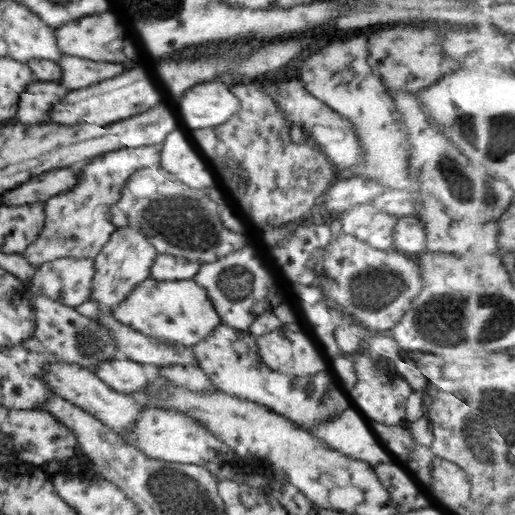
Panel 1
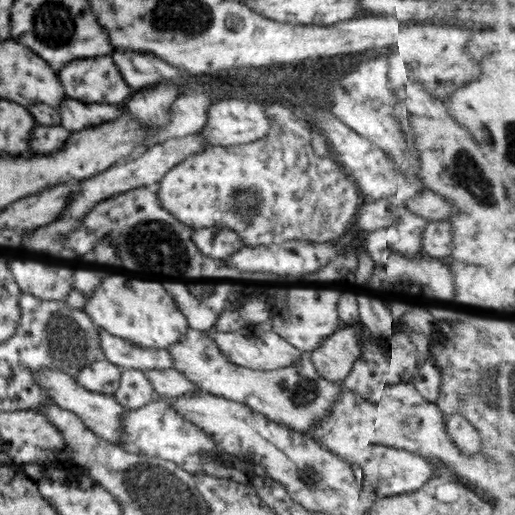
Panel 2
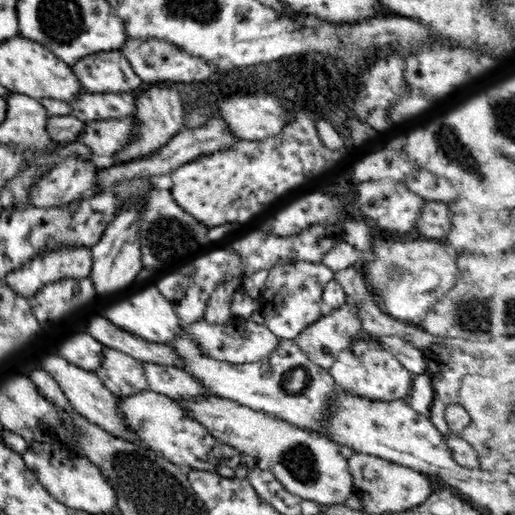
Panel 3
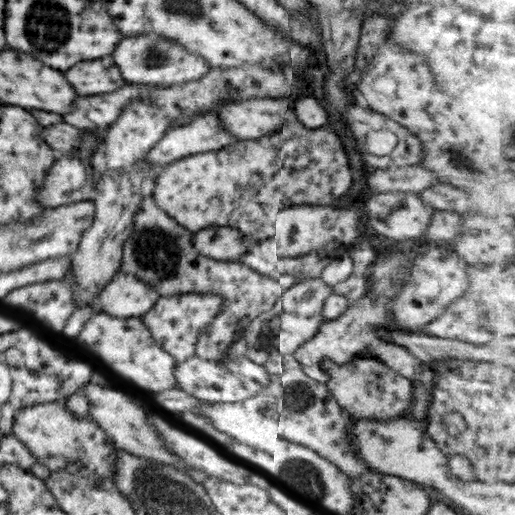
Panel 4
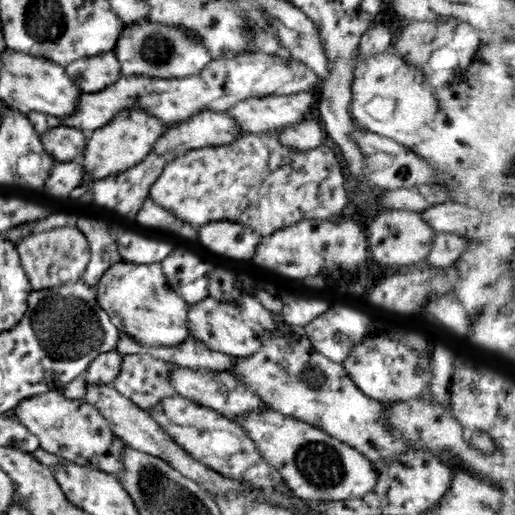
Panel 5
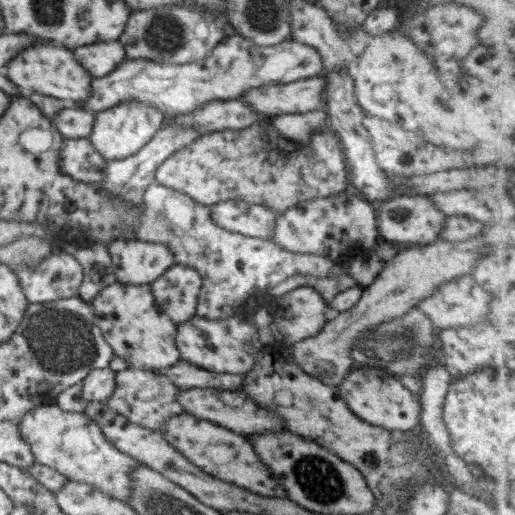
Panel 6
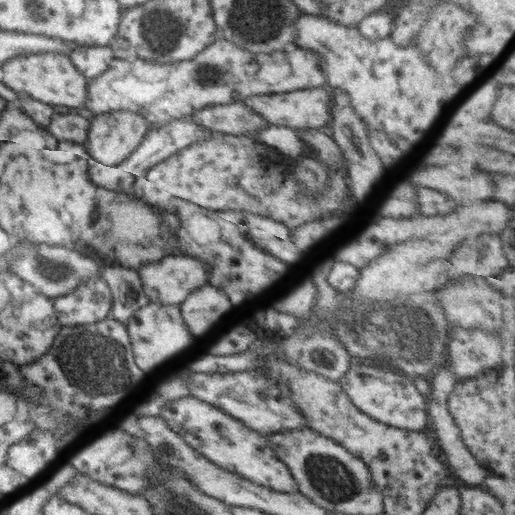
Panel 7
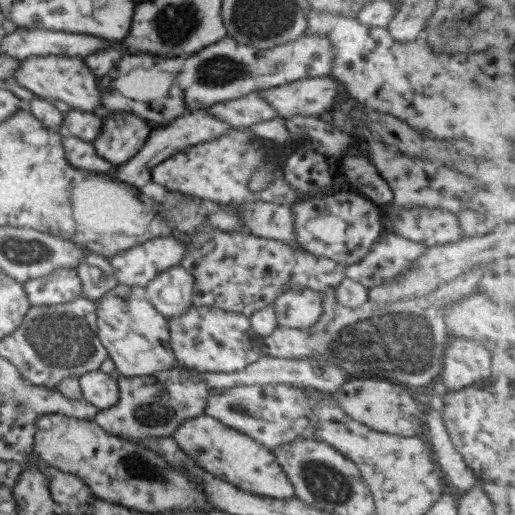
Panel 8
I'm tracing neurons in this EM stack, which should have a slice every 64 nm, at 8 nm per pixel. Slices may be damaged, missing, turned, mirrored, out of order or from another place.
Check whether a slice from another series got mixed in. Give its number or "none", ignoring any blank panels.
none

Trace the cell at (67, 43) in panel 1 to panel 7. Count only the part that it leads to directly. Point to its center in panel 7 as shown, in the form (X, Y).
(90, 62)

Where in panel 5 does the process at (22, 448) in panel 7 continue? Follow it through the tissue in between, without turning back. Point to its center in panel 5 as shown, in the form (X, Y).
(4, 430)

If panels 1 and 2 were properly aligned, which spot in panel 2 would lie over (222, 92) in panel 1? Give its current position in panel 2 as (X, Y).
(249, 110)

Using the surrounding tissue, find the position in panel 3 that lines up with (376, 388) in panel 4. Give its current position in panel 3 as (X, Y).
(376, 376)

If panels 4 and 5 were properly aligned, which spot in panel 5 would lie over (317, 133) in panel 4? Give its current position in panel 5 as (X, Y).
(316, 152)

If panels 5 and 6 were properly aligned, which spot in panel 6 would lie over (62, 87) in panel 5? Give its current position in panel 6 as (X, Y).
(68, 70)

